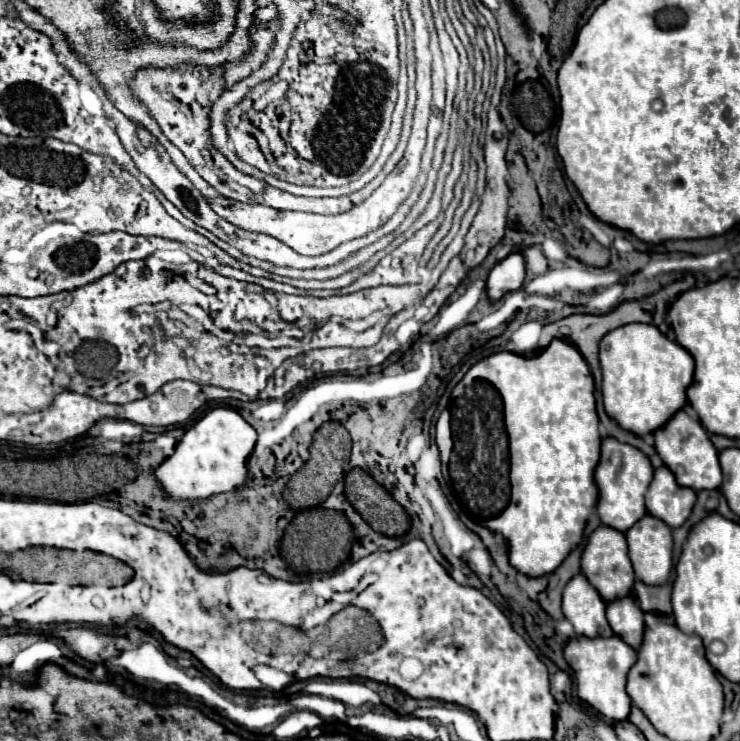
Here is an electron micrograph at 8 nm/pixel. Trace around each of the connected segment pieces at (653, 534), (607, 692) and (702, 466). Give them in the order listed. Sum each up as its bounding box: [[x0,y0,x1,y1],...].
[[626,515,672,585],[564,635,636,721],[654,411,722,491]]

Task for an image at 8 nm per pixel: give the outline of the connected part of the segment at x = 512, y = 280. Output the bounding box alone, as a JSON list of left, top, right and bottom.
[486,253,524,303]

